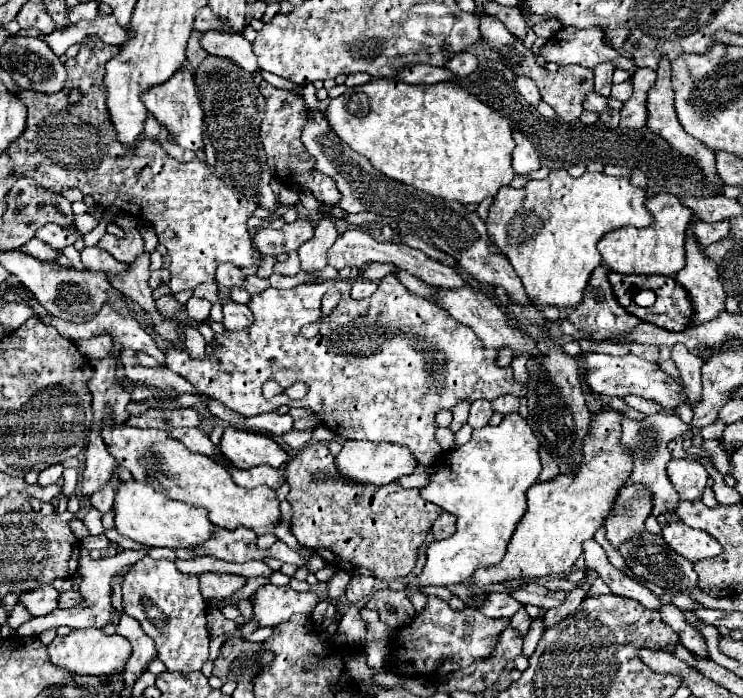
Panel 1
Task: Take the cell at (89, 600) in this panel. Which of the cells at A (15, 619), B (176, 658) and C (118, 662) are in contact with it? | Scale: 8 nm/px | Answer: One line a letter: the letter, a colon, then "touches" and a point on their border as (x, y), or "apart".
A: touches (24, 623)
B: touches (133, 563)
C: touches (87, 628)

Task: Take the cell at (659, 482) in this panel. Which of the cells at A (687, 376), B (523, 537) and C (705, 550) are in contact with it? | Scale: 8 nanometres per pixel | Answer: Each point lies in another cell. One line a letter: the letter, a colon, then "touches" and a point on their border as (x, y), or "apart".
A: apart
B: touches (624, 447)
C: touches (663, 513)

